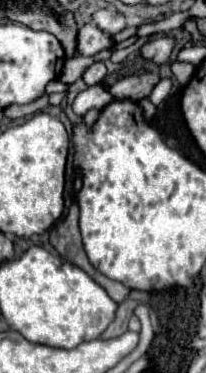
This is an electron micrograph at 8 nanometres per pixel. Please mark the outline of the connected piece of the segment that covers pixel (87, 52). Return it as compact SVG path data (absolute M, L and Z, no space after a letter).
M94 22L82 26L78 32L78 54L82 56L92 56L112 46L114 46L114 38L104 30L100 30Z

